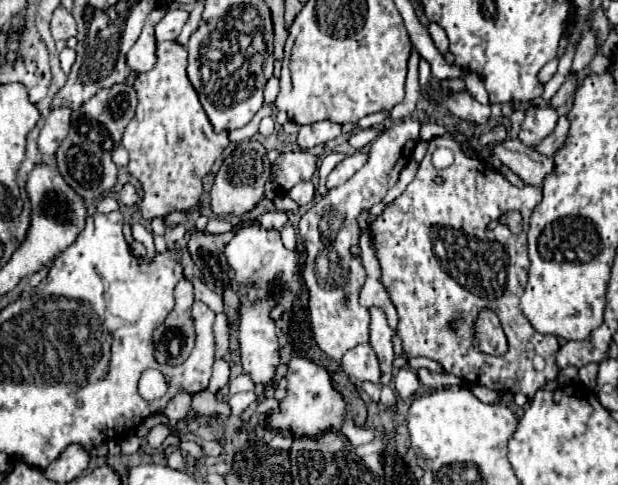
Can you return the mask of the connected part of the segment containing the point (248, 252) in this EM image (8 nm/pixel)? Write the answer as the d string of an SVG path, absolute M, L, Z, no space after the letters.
M247 224L235 230L235 236L225 246L223 254L227 264L235 270L233 286L241 298L237 336L241 348L241 366L253 378L255 384L267 384L275 376L275 366L279 366L275 322L269 314L293 282L297 268L297 252L291 252L283 246L281 234L275 228L267 230L261 224Z

